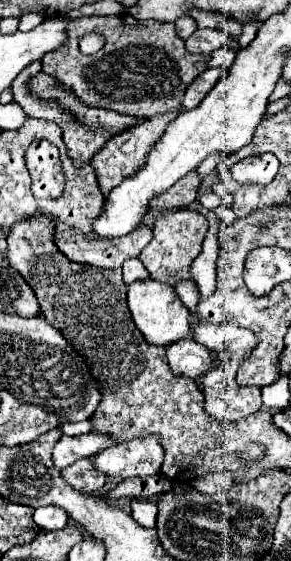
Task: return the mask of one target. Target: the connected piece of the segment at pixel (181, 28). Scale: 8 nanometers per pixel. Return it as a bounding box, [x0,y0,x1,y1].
[174,16,196,38]

